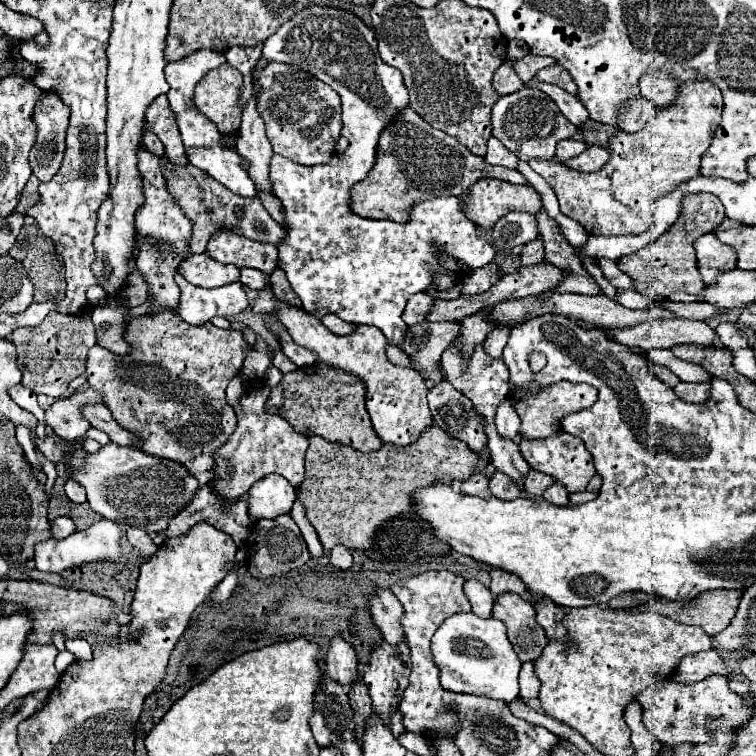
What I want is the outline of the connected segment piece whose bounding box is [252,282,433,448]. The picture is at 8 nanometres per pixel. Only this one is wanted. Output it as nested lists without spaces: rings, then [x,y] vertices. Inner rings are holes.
[[[266,282],[266,286],[260,290],[256,302],[252,304],[252,312],[276,314],[298,344],[304,344],[304,348],[316,352],[318,362],[338,366],[362,378],[366,384],[366,408],[372,418],[374,430],[382,442],[390,442],[394,446],[404,448],[416,442],[418,436],[432,425],[433,418],[426,400],[428,388],[424,378],[420,378],[420,374],[412,368],[398,368],[388,362],[384,352],[384,344],[388,344],[388,340],[376,330],[376,326],[360,324],[350,336],[336,336],[312,314],[304,312],[298,306],[290,306],[276,300],[276,296],[270,290],[270,282]]]

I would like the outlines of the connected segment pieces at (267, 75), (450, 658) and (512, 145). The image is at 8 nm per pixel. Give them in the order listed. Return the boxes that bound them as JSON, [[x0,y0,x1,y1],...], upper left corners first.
[[256,62,342,166],[430,612,522,704],[492,88,578,162]]

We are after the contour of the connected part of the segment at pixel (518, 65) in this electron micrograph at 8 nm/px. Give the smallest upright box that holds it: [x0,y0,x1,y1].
[508,54,556,82]

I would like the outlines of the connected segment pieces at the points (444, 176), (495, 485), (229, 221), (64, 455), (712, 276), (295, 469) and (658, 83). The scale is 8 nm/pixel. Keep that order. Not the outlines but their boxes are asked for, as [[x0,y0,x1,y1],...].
[[350,106,528,222],[490,472,522,500],[160,158,286,254],[34,436,198,534],[694,234,736,284],[210,382,308,504],[640,72,678,108]]

